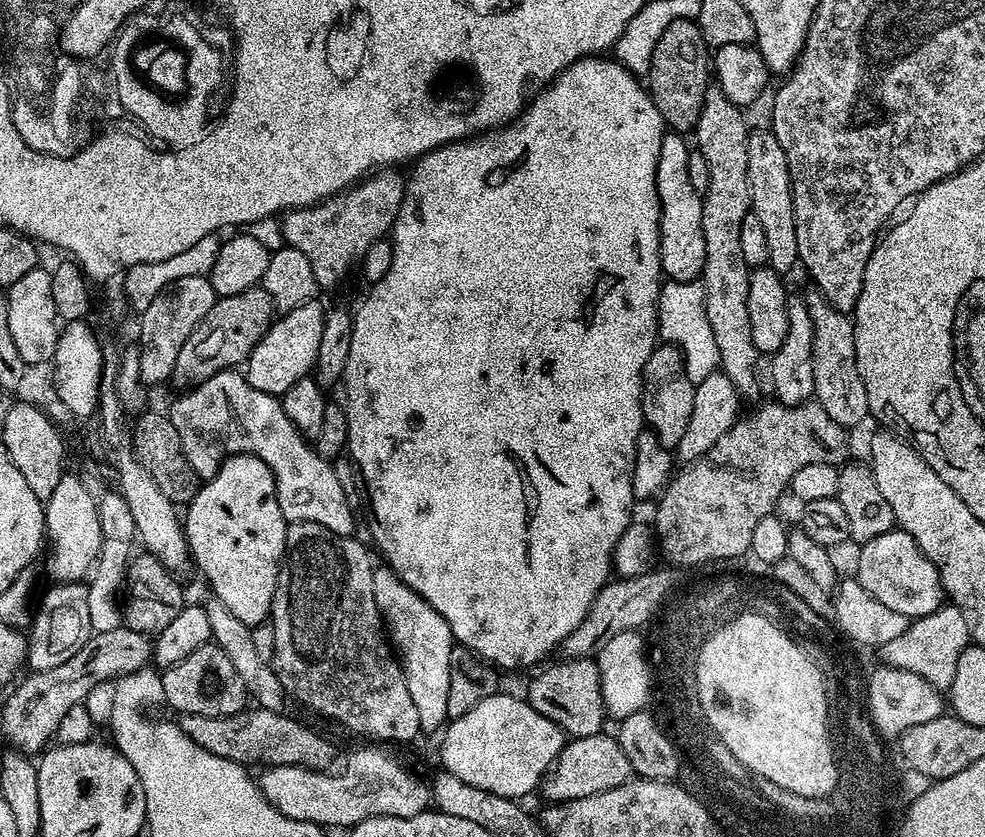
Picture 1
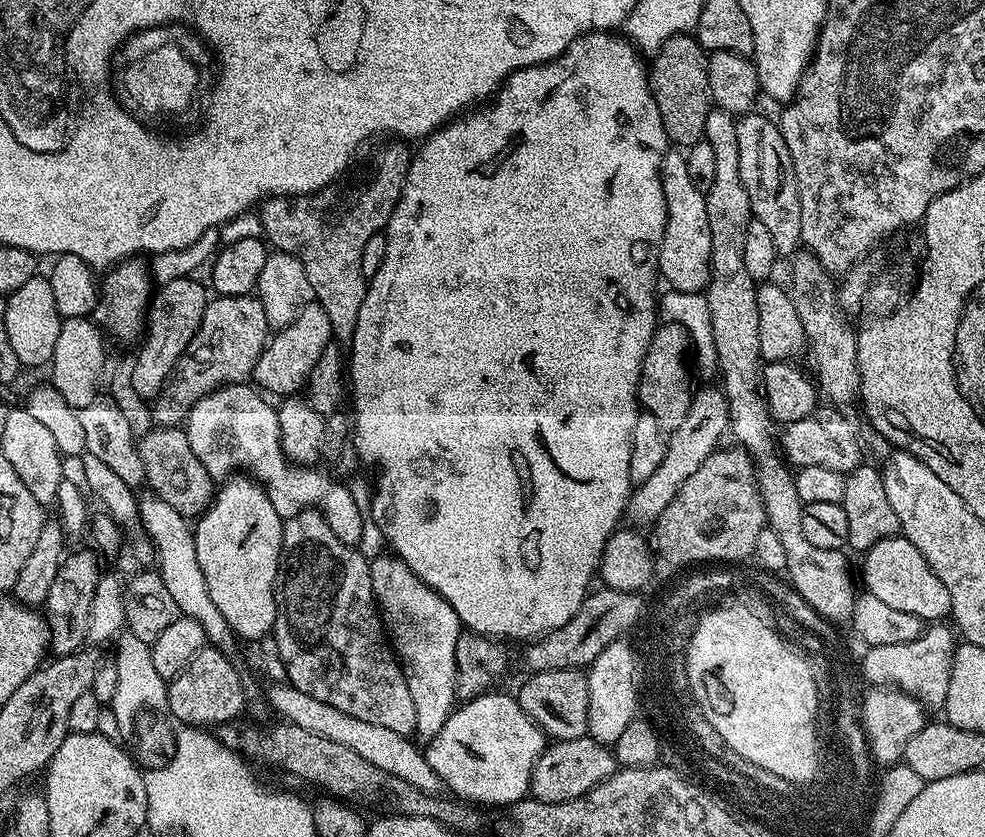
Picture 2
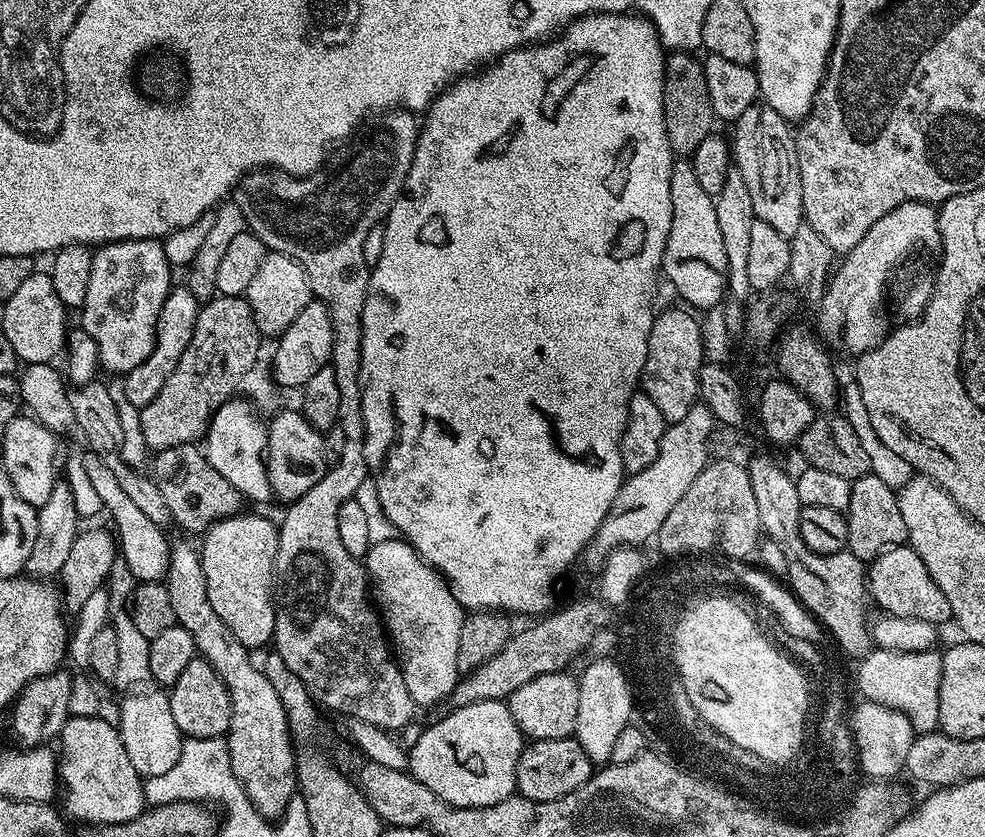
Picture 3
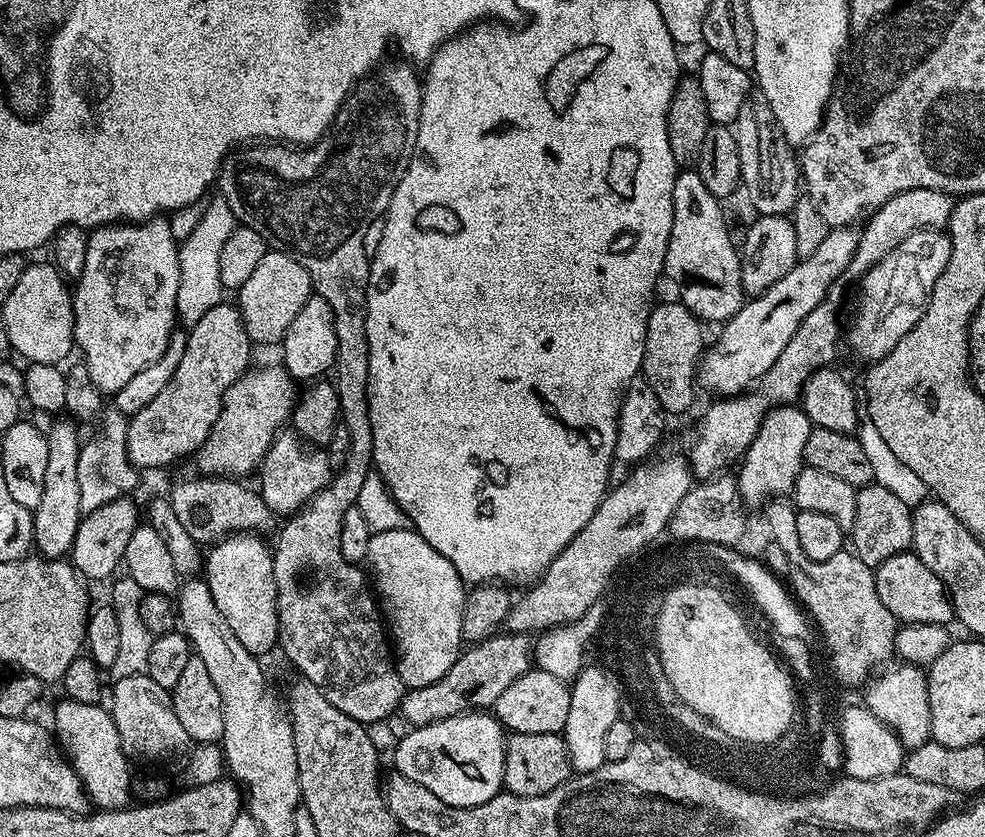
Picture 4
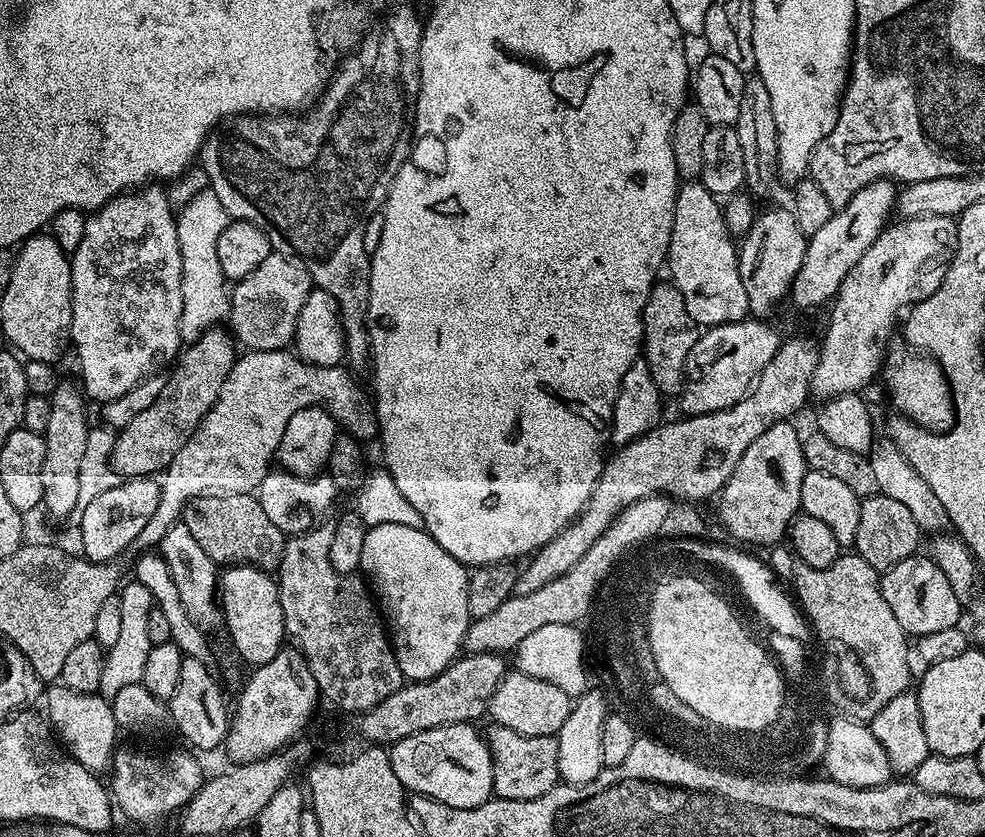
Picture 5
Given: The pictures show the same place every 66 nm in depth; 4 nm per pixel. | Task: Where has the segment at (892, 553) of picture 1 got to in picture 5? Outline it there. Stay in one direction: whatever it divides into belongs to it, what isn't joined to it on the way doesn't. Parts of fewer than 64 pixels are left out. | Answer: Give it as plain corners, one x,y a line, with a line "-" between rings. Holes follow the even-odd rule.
917,554
902,558
898,566
890,566
890,570
880,576
880,589
882,598
886,598
886,606
890,606
894,618
898,618
898,626
902,626
909,637
919,638
926,634
935,634
937,630
950,630
961,623
962,601
954,594
950,578
942,574
931,555

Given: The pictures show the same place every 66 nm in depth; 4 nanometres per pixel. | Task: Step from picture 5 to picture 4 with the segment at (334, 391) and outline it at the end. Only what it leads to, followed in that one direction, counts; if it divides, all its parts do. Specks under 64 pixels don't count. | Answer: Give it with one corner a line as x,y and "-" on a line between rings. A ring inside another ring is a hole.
283,366
276,368
260,368
249,370
244,375
239,376
230,386
230,390
224,395
224,405
218,414
218,422
210,430
206,442
195,453
194,461
201,473
209,476
223,476
225,478
244,478
247,472
255,473
264,461
264,455
268,453
268,447
276,439
276,433
281,431
289,423
293,408
296,407
298,399
297,381

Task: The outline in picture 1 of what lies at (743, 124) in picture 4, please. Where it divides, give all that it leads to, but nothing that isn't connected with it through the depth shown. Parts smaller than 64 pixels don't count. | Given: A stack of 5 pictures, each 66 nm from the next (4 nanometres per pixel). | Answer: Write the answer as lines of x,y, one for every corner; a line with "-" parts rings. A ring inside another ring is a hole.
771,130
748,133
748,177
750,178
750,198
752,199
751,215
762,222
766,230
766,248
768,264
774,271
788,274
792,267
797,267
798,230
794,218
794,198
792,197
792,179
790,166
782,146

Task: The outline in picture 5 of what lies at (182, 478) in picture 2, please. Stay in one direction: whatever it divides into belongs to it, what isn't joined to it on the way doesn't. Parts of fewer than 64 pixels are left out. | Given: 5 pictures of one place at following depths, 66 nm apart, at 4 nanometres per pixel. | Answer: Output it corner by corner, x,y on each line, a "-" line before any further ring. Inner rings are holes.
255,495
199,496
185,506
182,522
217,566
251,565
272,574
284,557
285,534
266,518
266,510

